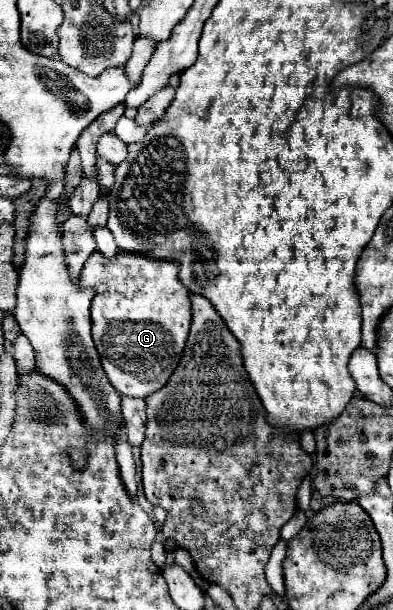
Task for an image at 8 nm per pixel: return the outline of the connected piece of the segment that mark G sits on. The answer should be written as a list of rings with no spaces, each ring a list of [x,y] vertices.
[[[93,253],[81,271],[81,277],[77,281],[79,287],[95,289],[91,305],[93,341],[101,355],[101,363],[111,385],[121,395],[145,399],[147,395],[159,391],[169,381],[183,355],[183,347],[191,327],[191,303],[189,291],[183,287],[177,273],[179,263],[175,261],[153,261],[143,255],[125,253],[119,253],[115,259],[105,259],[101,253]]]

